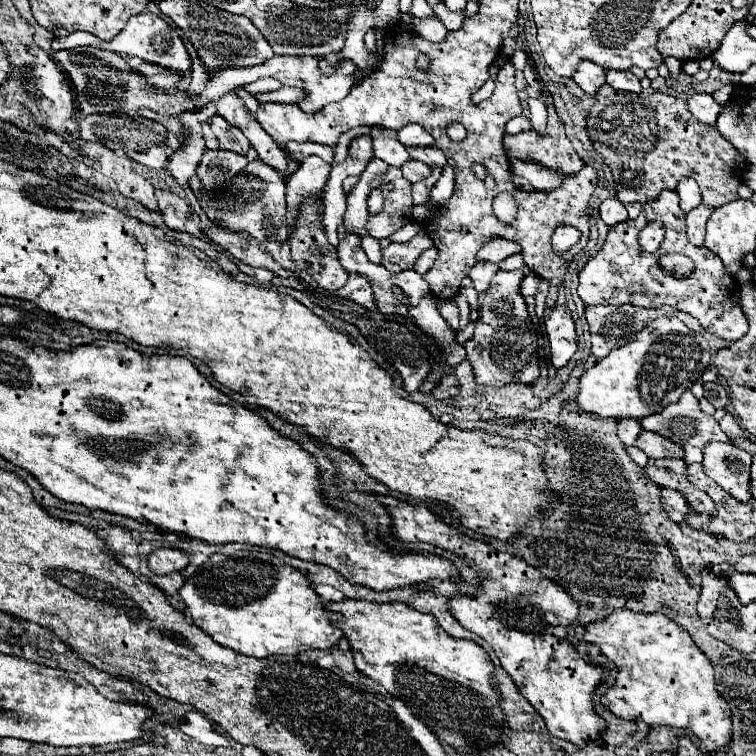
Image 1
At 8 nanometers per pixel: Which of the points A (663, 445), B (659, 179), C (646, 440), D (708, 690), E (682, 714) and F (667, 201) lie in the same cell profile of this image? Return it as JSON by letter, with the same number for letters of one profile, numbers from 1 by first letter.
{"A":1,"B":2,"C":1,"D":3,"E":3,"F":4}

